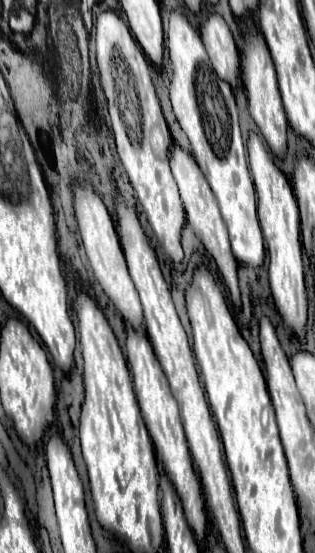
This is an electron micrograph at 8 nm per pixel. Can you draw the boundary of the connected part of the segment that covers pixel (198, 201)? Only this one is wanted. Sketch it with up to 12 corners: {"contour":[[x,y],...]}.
{"contour":[[180,146],[170,166],[186,222],[240,308],[226,224],[196,160]]}

